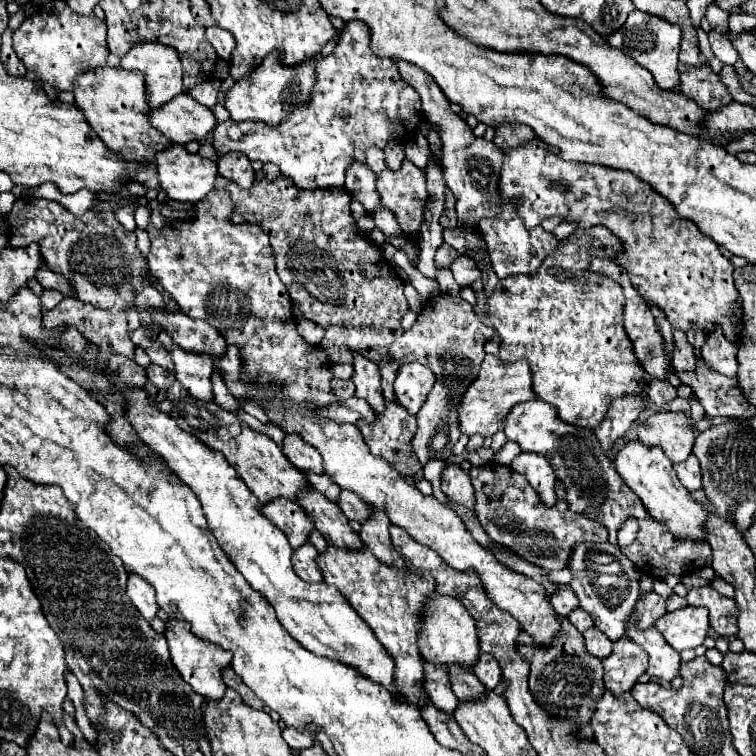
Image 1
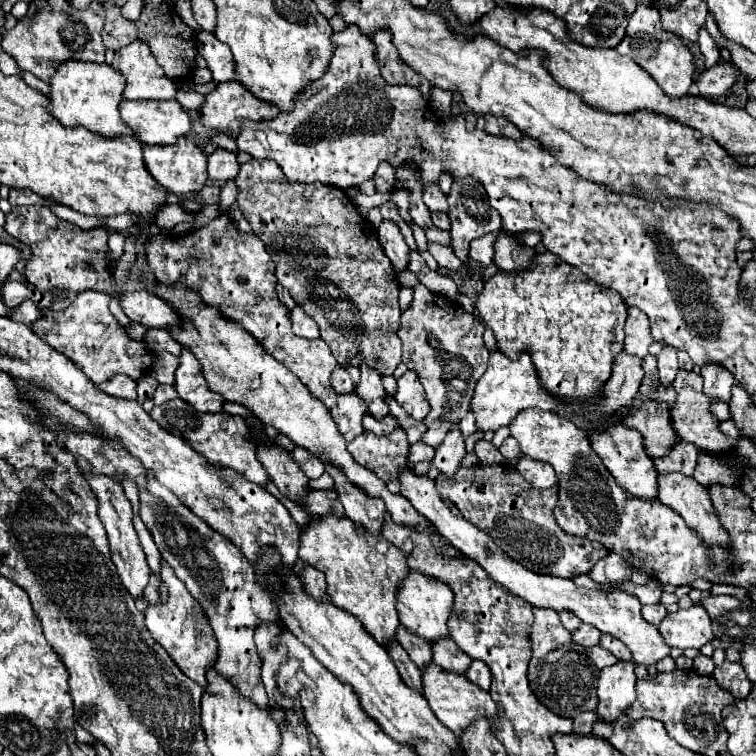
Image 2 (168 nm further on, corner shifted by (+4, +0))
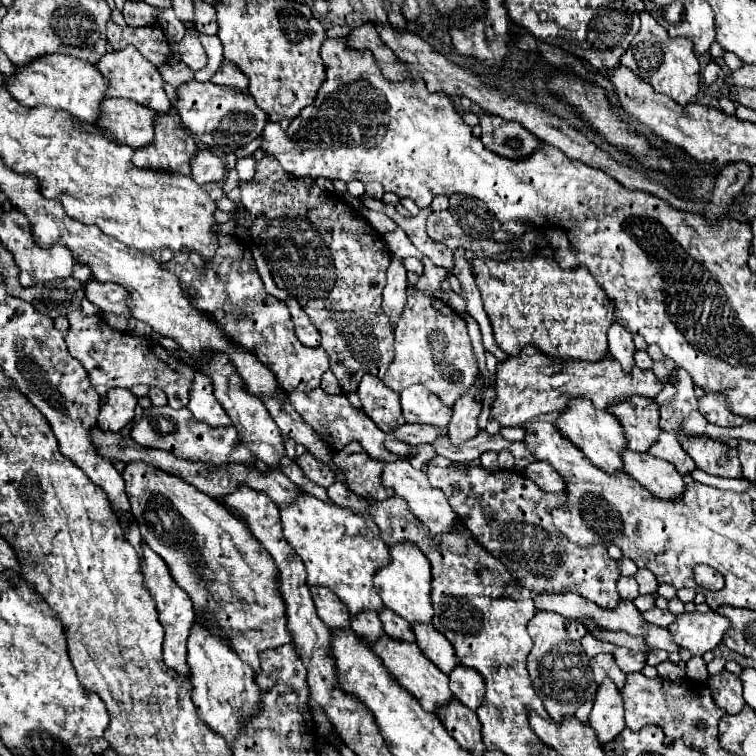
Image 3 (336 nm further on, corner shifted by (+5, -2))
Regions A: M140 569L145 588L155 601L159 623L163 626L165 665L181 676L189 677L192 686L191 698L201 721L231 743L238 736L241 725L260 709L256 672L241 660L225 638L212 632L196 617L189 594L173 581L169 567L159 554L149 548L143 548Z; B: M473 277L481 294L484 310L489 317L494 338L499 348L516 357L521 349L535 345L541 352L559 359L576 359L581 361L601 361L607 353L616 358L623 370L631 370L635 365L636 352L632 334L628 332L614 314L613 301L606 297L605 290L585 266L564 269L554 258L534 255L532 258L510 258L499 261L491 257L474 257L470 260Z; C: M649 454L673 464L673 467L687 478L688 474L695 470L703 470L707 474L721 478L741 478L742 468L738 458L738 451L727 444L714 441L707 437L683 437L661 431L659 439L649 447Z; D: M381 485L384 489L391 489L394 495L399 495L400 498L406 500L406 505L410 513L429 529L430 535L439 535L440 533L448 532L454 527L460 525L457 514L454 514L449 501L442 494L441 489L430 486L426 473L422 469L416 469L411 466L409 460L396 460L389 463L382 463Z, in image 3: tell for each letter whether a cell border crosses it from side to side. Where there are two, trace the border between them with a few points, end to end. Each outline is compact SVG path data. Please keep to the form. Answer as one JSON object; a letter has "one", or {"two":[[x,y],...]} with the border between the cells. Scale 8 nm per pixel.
{"A":{"two":[[195,616],[186,640],[186,663],[189,669],[189,676]]},"B":{"two":[[615,317],[607,331],[608,352]]},"C":{"two":[[681,439],[681,446],[696,466]]},"D":"one"}

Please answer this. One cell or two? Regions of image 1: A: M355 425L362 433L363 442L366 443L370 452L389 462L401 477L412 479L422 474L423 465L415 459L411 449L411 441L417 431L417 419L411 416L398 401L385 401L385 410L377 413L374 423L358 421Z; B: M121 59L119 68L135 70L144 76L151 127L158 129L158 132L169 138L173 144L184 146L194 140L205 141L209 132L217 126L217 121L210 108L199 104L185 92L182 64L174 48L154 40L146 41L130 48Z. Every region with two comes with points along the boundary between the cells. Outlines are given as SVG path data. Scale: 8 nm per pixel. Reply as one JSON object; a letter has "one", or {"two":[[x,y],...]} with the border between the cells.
{"A":"one","B":{"two":[[184,92],[178,93],[159,107],[150,107]]}}

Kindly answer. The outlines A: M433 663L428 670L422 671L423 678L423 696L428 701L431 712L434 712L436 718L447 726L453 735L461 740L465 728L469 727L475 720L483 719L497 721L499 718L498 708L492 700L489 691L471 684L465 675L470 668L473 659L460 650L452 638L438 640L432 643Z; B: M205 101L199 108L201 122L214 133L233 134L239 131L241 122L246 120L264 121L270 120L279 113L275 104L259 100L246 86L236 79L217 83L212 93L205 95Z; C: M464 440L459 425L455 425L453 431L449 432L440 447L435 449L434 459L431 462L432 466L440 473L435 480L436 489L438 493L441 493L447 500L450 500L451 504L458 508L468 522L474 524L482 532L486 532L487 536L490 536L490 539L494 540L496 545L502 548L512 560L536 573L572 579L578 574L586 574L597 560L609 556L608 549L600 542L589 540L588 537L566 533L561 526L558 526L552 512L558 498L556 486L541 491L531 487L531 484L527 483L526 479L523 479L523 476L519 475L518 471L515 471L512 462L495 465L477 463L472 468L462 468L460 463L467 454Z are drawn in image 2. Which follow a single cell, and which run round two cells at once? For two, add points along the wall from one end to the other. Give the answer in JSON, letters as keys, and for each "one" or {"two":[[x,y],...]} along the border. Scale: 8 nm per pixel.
{"A":{"two":[[432,663],[437,664],[444,671],[464,675]]},"B":"one","C":{"two":[[460,466],[451,478],[445,478],[440,475]]}}

